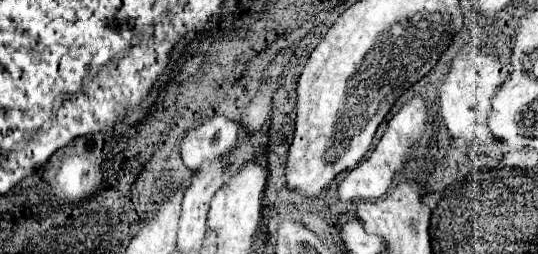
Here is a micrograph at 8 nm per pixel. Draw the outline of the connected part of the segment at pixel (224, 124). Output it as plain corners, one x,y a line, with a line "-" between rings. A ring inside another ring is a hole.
214,115
186,133
180,143
180,157
190,171
198,171
202,161
226,155
236,143
236,123
224,115

